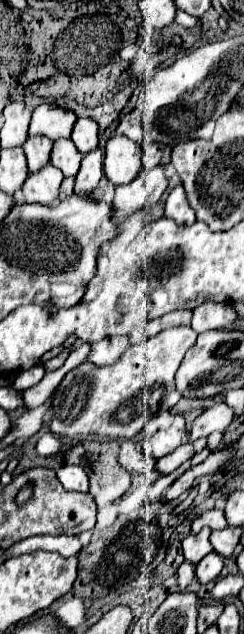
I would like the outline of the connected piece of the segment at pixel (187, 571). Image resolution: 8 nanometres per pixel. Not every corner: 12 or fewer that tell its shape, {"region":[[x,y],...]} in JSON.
{"region":[[189,562],[177,568],[177,584],[185,588],[195,578],[195,566]]}

